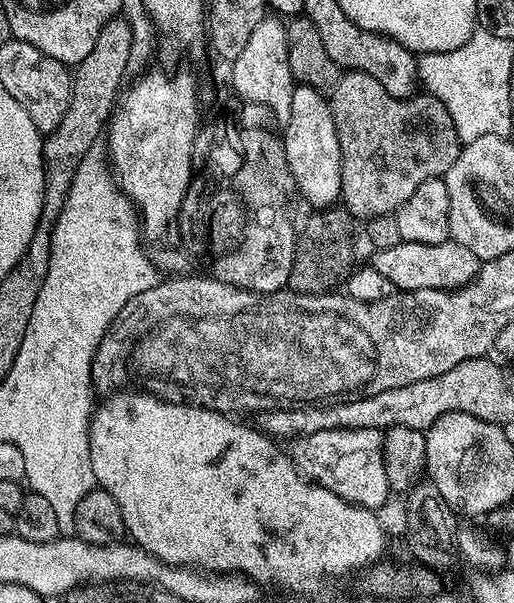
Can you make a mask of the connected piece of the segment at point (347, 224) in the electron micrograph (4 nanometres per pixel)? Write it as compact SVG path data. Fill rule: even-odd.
M344 206L319 208L309 214L311 216L307 218L306 225L300 228L289 287L309 298L318 298L333 293L337 284L338 287L345 285L346 279L355 271L354 248L346 239L356 220Z

